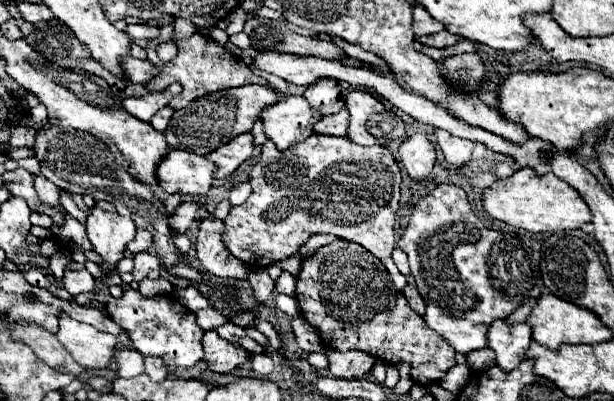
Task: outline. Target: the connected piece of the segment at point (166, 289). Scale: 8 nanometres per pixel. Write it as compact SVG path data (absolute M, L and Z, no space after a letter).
M144 278L140 282L140 288L142 296L158 296L158 294L170 294L172 292L172 284L166 280L166 278L156 278L156 280L148 280Z

